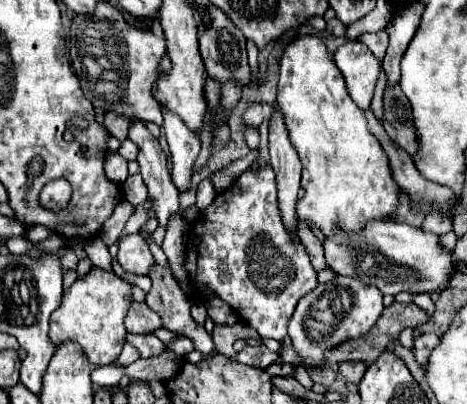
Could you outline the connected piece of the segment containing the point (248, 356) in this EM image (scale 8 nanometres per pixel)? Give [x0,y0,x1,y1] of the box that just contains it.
[237,344,277,368]

